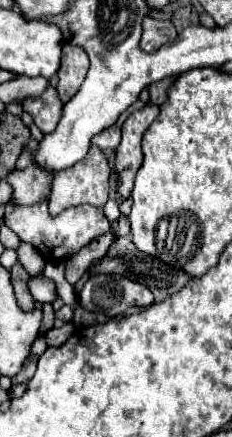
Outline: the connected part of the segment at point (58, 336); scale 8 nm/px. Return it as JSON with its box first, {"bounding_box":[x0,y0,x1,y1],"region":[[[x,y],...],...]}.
{"bounding_box":[46,322,72,346],"region":[[[70,322],[64,324],[64,326],[60,326],[60,328],[48,330],[48,334],[46,334],[48,346],[60,346],[62,342],[66,342],[70,338],[70,334],[72,334],[72,324]]]}

